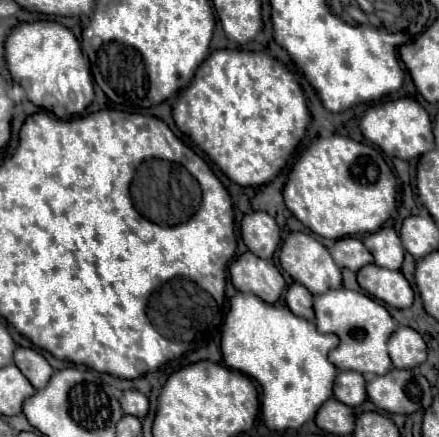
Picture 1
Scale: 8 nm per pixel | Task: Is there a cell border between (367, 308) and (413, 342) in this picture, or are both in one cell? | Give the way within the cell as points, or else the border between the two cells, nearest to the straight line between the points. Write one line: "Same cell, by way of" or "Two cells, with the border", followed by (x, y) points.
Two cells, with the border (393, 367), (391, 358), (389, 357), (387, 341), (389, 340), (389, 337), (392, 335), (392, 332), (395, 332), (398, 323)

